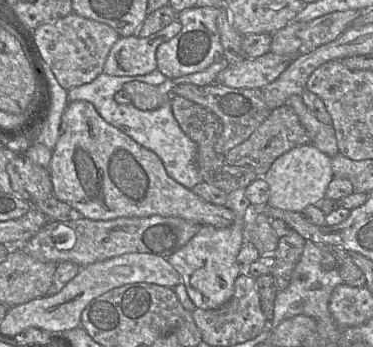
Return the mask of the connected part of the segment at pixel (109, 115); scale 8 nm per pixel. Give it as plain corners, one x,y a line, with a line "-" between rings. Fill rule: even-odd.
158,69
147,75
137,76
111,76
101,73
92,82
68,90
68,103
79,100
93,104
106,122
120,129
141,146
153,151
162,160
168,176
191,190
203,182
196,163
197,145
180,128
173,115
170,99
155,110
139,110
132,103
119,104
114,98
115,94
122,90
123,85
126,83
142,81
159,86
165,83
166,80
167,77

